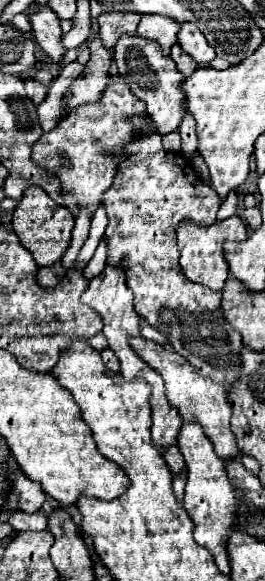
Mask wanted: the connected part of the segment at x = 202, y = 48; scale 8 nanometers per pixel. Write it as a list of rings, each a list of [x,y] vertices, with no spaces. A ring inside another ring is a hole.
[[[181,23],[179,31],[179,45],[183,47],[185,53],[189,53],[197,63],[211,63],[215,59],[215,49],[207,43],[205,35],[197,31],[191,23]]]

